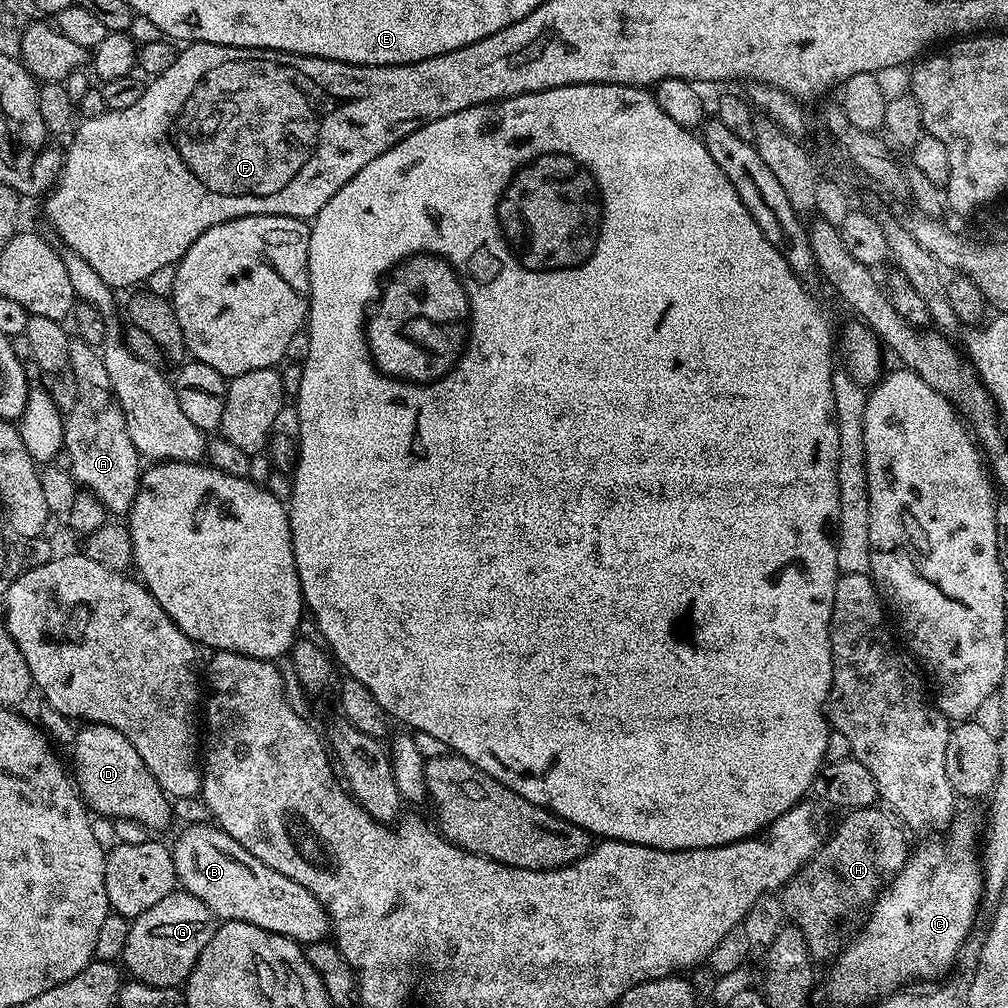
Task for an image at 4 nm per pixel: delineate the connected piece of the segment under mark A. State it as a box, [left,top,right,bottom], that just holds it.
[63,338,142,514]

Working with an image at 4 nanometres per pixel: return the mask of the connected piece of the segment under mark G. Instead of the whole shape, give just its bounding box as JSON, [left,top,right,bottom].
[123,890,218,989]

